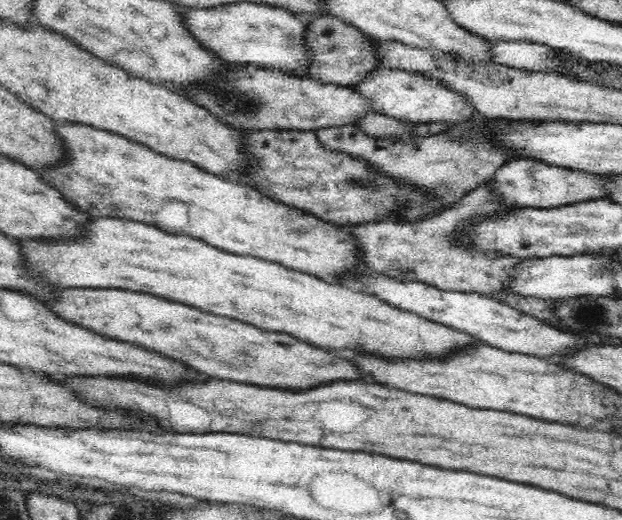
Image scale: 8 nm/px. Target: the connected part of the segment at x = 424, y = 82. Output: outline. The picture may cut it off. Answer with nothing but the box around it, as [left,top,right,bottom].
[350,66,474,122]

